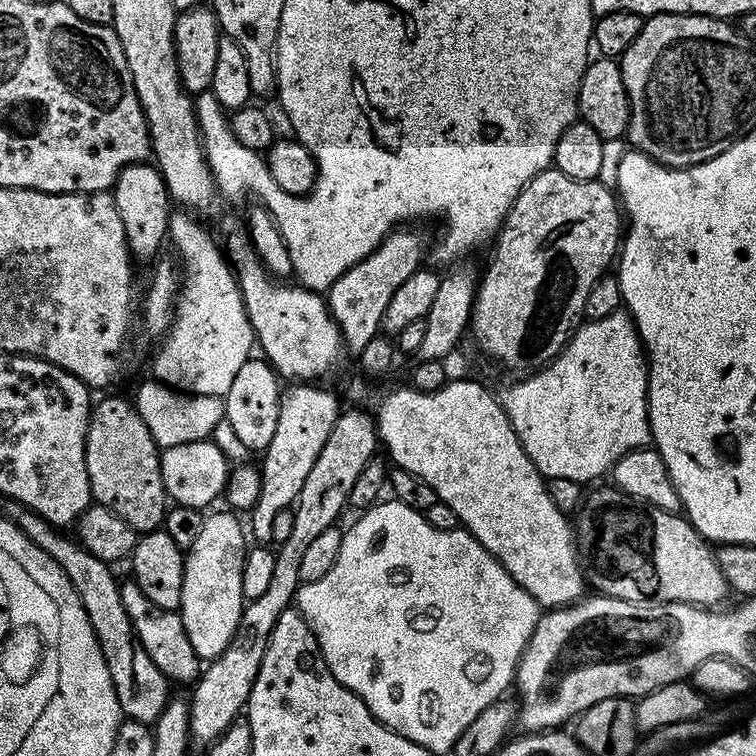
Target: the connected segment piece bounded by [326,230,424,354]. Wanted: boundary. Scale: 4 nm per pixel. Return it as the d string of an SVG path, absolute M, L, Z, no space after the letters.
M393 230L388 237L376 247L362 262L358 262L350 270L346 270L326 293L328 313L340 332L343 347L358 354L362 346L366 346L378 335L384 323L386 306L390 306L390 298L398 291L398 286L410 278L410 274L421 271L424 260L424 244L416 232Z

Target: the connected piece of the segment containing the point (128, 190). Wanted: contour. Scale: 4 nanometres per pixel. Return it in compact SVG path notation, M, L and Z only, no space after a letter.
M148 162L126 166L118 174L111 193L118 206L118 218L122 218L128 251L137 261L150 259L166 244L168 223L174 211L174 201L168 195L168 187L160 169Z

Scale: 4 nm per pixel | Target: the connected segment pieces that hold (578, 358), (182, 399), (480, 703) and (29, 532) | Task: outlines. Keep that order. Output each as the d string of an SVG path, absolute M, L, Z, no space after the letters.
M615 319L607 320L588 320L581 323L576 331L572 333L572 338L560 354L556 356L549 364L543 368L533 371L531 375L521 384L516 384L508 392L508 397L503 397L502 403L504 412L512 424L514 434L518 434L518 442L526 450L530 462L540 471L541 476L548 480L554 478L570 478L577 482L592 480L595 476L611 473L612 467L625 456L627 452L632 452L636 448L643 448L649 443L650 433L648 431L648 362L643 355L635 356L634 353L628 352L628 332L624 328L616 325Z
M148 378L139 386L134 403L136 412L150 430L156 444L162 448L209 439L216 424L224 419L224 401L221 397L178 392L154 378Z
M395 498L388 501L377 502L371 508L360 513L356 523L347 525L344 532L342 550L338 550L338 562L334 562L334 570L326 574L326 578L318 578L318 582L309 584L301 583L296 591L295 607L304 615L304 621L314 630L314 634L320 643L322 654L338 682L342 682L352 692L356 693L362 702L381 722L388 728L393 728L398 734L418 742L426 750L433 754L451 753L454 742L458 742L458 736L486 710L486 706L501 699L504 692L513 687L516 678L516 667L520 665L522 654L538 626L542 609L518 582L506 571L499 562L490 555L485 548L478 543L471 534L460 528L454 530L438 530L428 521L423 512L416 512L410 506L398 502Z
M5 499L3 503L3 515L17 524L22 534L26 534L30 542L34 542L34 546L50 554L50 558L54 558L54 562L62 566L74 590L80 595L82 606L90 618L90 626L98 638L98 646L108 663L121 713L129 720L137 720L149 726L155 724L162 710L168 705L170 681L150 660L150 656L143 649L142 642L136 637L130 617L122 604L121 581L116 580L115 574L108 569L111 568L109 561L94 558L94 554L90 554L83 544L77 542L71 535L64 536L68 534L55 528L50 522L46 522L46 518L22 506L17 500Z

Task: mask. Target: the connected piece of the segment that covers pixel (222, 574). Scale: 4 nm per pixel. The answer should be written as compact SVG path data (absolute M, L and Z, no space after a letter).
M209 511L202 522L202 531L194 541L194 546L187 549L184 557L184 581L182 582L182 602L178 609L185 632L189 636L190 645L197 652L201 661L211 662L230 646L234 634L238 630L238 622L244 613L245 598L242 590L242 570L246 555L246 528L240 525L241 517L231 511Z

